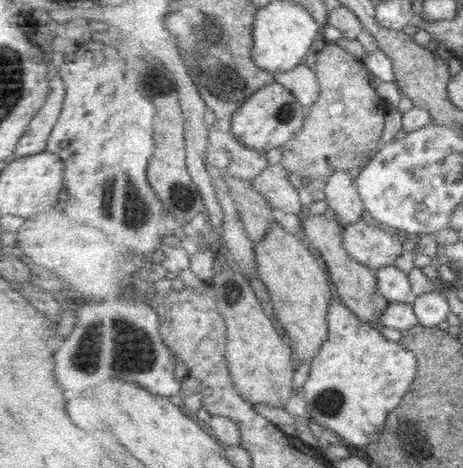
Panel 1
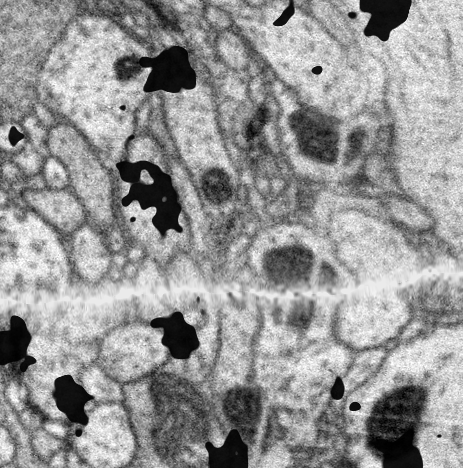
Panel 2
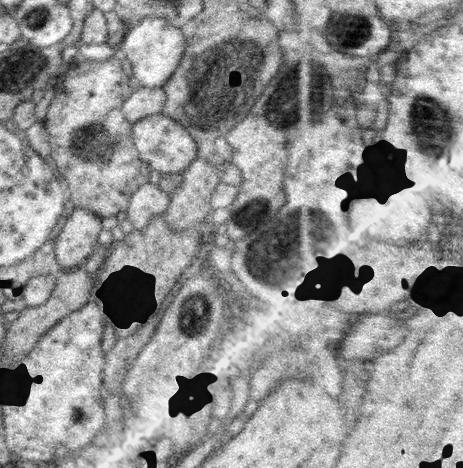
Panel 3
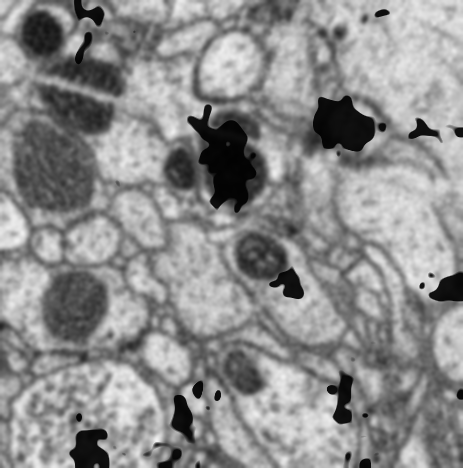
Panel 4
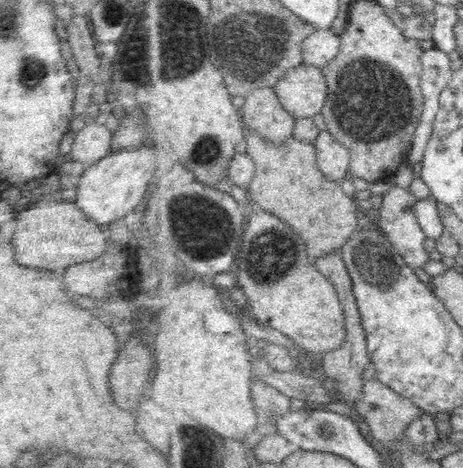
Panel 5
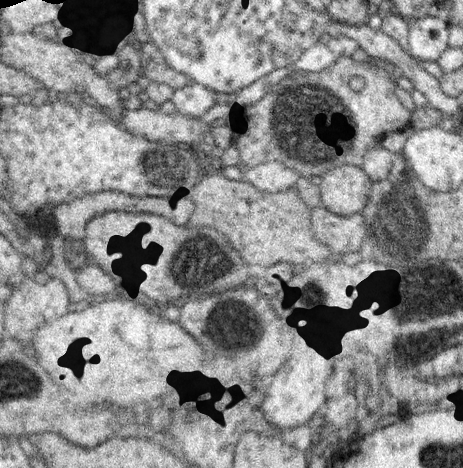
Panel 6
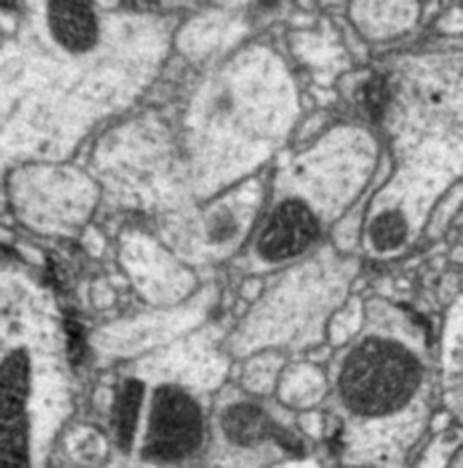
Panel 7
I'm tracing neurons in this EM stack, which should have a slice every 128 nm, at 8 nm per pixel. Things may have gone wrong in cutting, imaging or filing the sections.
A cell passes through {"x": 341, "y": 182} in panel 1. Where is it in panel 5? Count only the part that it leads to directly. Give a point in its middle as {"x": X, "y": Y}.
{"x": 397, "y": 212}

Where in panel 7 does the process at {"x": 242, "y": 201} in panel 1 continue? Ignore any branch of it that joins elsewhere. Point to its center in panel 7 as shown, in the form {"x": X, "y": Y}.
{"x": 259, "y": 376}

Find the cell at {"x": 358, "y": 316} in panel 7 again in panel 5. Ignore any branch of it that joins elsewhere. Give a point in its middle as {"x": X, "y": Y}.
{"x": 331, "y": 157}

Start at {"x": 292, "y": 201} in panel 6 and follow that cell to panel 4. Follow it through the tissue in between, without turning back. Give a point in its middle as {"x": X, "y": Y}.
{"x": 207, "y": 300}

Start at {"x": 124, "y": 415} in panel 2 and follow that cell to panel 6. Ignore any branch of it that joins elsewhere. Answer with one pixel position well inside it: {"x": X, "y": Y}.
{"x": 439, "y": 159}

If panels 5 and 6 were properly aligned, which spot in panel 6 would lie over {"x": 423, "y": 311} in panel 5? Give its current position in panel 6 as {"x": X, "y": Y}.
{"x": 96, "y": 132}

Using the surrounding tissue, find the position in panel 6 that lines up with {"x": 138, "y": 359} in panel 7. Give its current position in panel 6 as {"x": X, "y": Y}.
{"x": 390, "y": 348}

